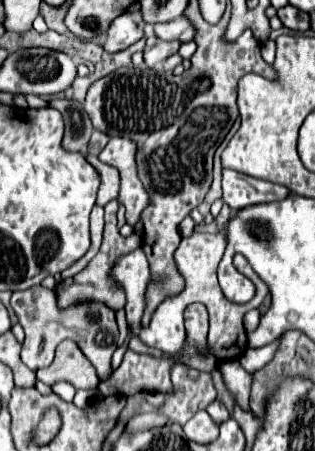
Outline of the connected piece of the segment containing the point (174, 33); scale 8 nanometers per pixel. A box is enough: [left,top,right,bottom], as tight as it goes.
[154,16,194,42]

